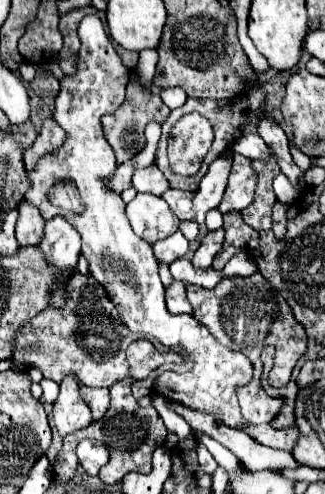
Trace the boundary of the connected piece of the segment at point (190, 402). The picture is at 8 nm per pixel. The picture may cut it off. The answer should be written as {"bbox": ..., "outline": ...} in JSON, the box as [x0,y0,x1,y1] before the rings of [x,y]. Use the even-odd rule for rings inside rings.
{"bbox":[23,16,299,452],"outline":[[[85,16],[81,20],[79,38],[81,38],[81,54],[79,54],[77,74],[65,76],[61,80],[61,92],[57,94],[55,112],[53,112],[53,120],[67,132],[67,138],[61,144],[61,148],[41,156],[37,168],[27,172],[31,186],[23,196],[25,202],[37,206],[45,220],[53,216],[63,216],[73,224],[73,228],[83,238],[83,254],[89,260],[91,276],[105,286],[111,302],[119,310],[121,322],[131,332],[153,336],[163,346],[171,350],[179,350],[181,354],[187,354],[193,360],[193,368],[189,372],[173,372],[173,370],[163,372],[155,380],[157,394],[161,394],[163,398],[171,402],[185,404],[191,410],[211,414],[217,422],[229,428],[243,430],[255,442],[263,446],[291,452],[299,440],[297,426],[273,428],[271,422],[251,424],[241,414],[235,390],[251,380],[253,366],[249,358],[241,352],[233,352],[221,346],[217,338],[193,316],[189,314],[171,316],[167,312],[165,286],[161,284],[161,278],[157,274],[157,260],[153,256],[153,248],[149,242],[145,242],[133,232],[133,228],[129,226],[129,220],[125,218],[125,202],[121,200],[121,196],[109,192],[103,182],[105,178],[113,174],[113,170],[117,168],[117,162],[115,162],[115,154],[109,142],[103,136],[101,116],[115,112],[125,100],[125,88],[129,84],[131,70],[123,66],[121,58],[117,56],[97,16]],[[65,180],[75,182],[85,202],[83,214],[57,208],[49,202],[49,190],[53,190],[59,182],[65,182]]]}

